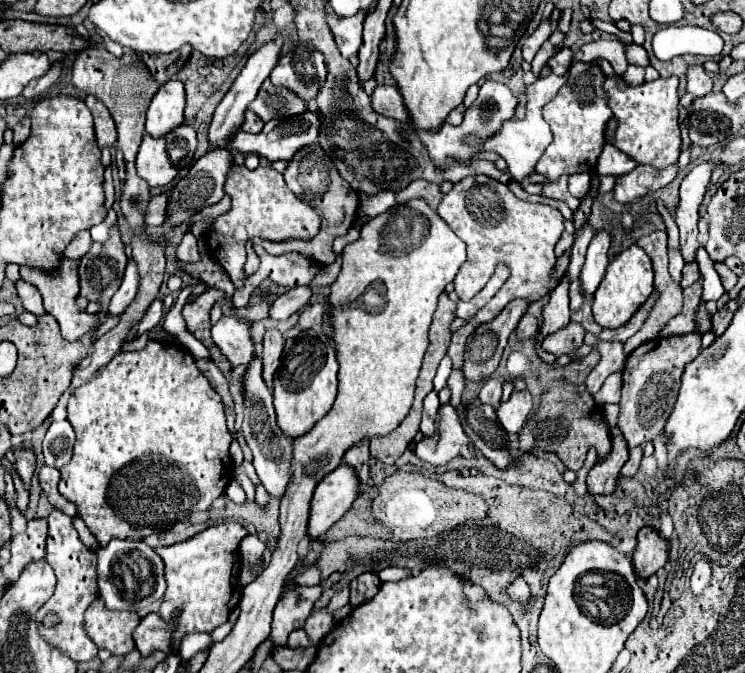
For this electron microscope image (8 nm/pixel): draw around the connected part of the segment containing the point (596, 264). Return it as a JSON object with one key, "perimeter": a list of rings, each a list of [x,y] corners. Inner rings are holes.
{"perimeter":[[[597,232],[587,248],[587,258],[585,258],[585,264],[579,274],[581,292],[583,292],[585,300],[589,300],[595,294],[599,282],[605,276],[605,270],[609,266],[607,250],[609,250],[609,232]]]}

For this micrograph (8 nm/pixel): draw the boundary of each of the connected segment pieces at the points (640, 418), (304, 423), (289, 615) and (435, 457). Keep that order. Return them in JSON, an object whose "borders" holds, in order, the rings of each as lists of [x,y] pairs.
{"borders":[[[[691,332],[683,336],[649,340],[647,344],[639,346],[631,356],[627,356],[623,368],[623,392],[619,402],[619,428],[623,430],[629,448],[641,446],[643,442],[649,442],[663,432],[665,422],[673,412],[677,400],[683,368],[697,358],[699,350],[701,336]]],[[[305,330],[299,332],[299,336],[285,340],[281,366],[273,380],[273,408],[277,424],[285,436],[299,438],[307,434],[315,422],[331,410],[337,396],[337,370],[339,364],[335,360],[335,348],[327,334]]],[[[297,586],[283,594],[279,604],[275,606],[273,622],[271,622],[273,626],[271,638],[275,646],[285,646],[289,632],[303,628],[321,592],[323,592],[321,586]]],[[[445,404],[438,411],[437,432],[434,436],[424,437],[422,441],[417,443],[415,446],[415,454],[423,462],[429,462],[433,466],[445,466],[449,460],[453,460],[455,456],[459,456],[467,446],[469,446],[469,438],[463,432],[463,426],[461,426],[461,422],[459,422],[459,418],[455,414],[455,408],[451,404]]]]}

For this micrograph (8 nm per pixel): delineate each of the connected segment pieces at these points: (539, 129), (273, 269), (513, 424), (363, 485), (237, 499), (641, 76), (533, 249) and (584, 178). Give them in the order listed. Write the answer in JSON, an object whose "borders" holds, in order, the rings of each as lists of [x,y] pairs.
{"borders":[[[[551,74],[547,78],[541,78],[541,98],[529,98],[529,114],[523,120],[507,120],[503,124],[501,132],[497,132],[495,136],[485,140],[485,144],[483,144],[483,151],[493,151],[505,158],[507,172],[517,182],[523,182],[523,178],[529,178],[531,174],[535,174],[535,164],[539,162],[543,150],[551,144],[551,130],[549,130],[549,124],[541,116],[541,108],[567,82],[567,76],[569,74],[565,74],[565,76]]],[[[261,252],[261,264],[255,274],[251,274],[245,280],[243,288],[237,288],[235,294],[231,296],[234,305],[244,305],[249,303],[250,296],[263,282],[263,280],[273,280],[281,286],[299,286],[299,284],[309,284],[315,274],[317,274],[317,264],[313,260],[307,260],[301,254],[281,254],[281,256],[271,256],[267,252]]],[[[513,390],[511,398],[507,402],[501,402],[497,408],[501,426],[509,434],[519,434],[527,416],[531,414],[531,408],[533,408],[531,394],[527,390]]],[[[365,440],[359,446],[353,446],[345,452],[343,464],[355,468],[355,474],[359,476],[359,496],[369,488],[369,442]]],[[[232,480],[225,490],[225,495],[230,497],[235,503],[244,503],[246,500],[246,495],[239,484]]],[[[629,66],[627,72],[623,74],[623,80],[627,84],[631,84],[631,86],[643,84],[645,82],[645,68],[641,68],[641,66]]],[[[469,176],[457,182],[451,192],[443,196],[437,212],[443,222],[467,244],[467,260],[463,262],[457,272],[457,278],[453,280],[459,300],[469,302],[489,282],[499,262],[505,262],[511,268],[509,280],[491,298],[491,302],[483,306],[481,312],[475,314],[475,318],[469,318],[467,324],[451,336],[447,356],[451,358],[453,368],[461,370],[465,340],[473,332],[473,328],[477,328],[477,324],[493,320],[511,300],[523,298],[529,304],[535,304],[545,298],[553,288],[557,288],[561,280],[551,276],[553,266],[557,262],[553,248],[557,244],[557,236],[561,236],[565,228],[559,210],[541,204],[527,204],[519,200],[505,184],[489,176]]],[[[575,174],[575,176],[569,176],[569,192],[577,198],[583,198],[587,188],[589,188],[589,180],[591,176],[589,174]]]]}

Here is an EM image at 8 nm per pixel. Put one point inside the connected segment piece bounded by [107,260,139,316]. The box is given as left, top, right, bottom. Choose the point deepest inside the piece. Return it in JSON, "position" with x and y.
{"position":[128,289]}

